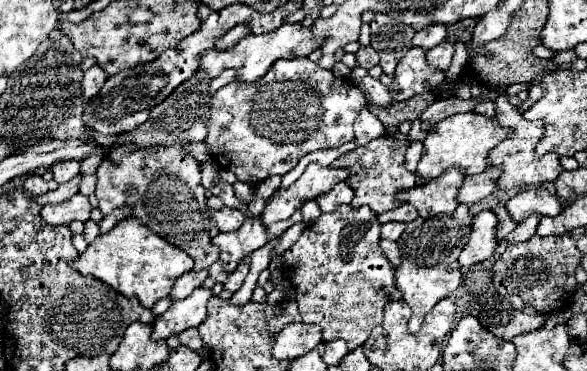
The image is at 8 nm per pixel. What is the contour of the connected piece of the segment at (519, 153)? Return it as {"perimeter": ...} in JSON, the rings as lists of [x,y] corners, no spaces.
{"perimeter":[[[499,96],[495,100],[495,112],[497,112],[495,118],[501,126],[513,128],[513,136],[509,140],[501,142],[493,150],[493,154],[489,154],[489,166],[503,166],[503,174],[499,176],[497,184],[501,188],[513,188],[513,186],[537,186],[547,180],[555,180],[563,172],[559,156],[553,152],[547,152],[545,156],[535,154],[535,146],[541,140],[541,136],[545,134],[545,124],[541,124],[541,120],[535,120],[535,122],[525,120],[521,116],[521,112],[507,102],[505,96]]]}

